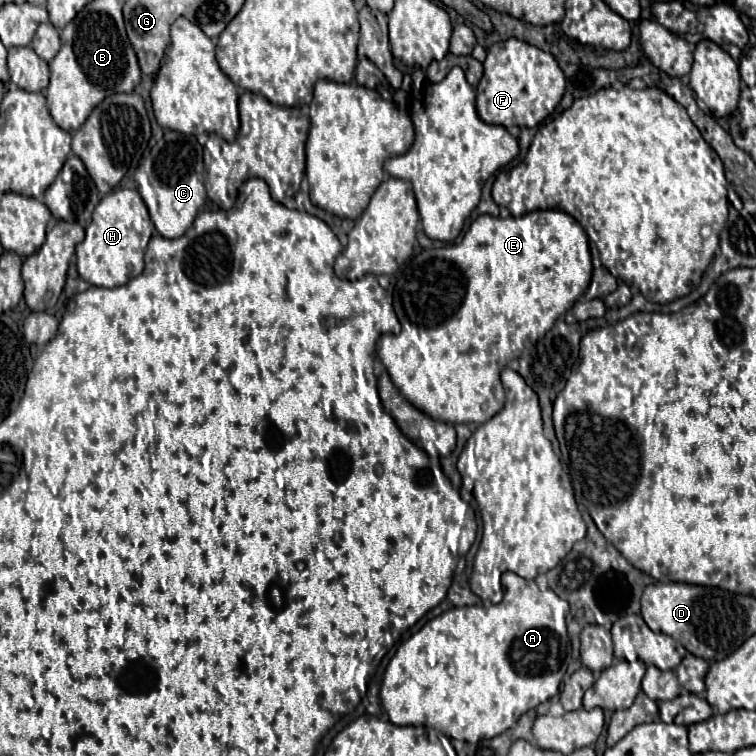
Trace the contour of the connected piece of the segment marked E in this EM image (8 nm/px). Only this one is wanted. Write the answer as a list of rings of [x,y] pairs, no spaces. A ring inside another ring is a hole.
[[[532,211],[524,217],[492,217],[492,215],[480,215],[470,229],[466,231],[464,239],[456,245],[440,247],[440,249],[424,249],[422,253],[414,255],[410,261],[406,261],[398,273],[396,287],[394,287],[394,311],[400,319],[402,331],[396,339],[388,339],[388,333],[378,339],[376,353],[386,365],[386,371],[392,379],[392,383],[398,387],[398,391],[420,411],[428,413],[436,421],[444,423],[484,423],[490,417],[494,417],[504,407],[504,387],[500,383],[500,371],[518,357],[524,349],[530,349],[538,339],[544,337],[544,333],[554,325],[554,321],[566,313],[572,303],[584,295],[592,278],[592,257],[588,247],[588,237],[582,225],[570,217],[564,211]]]

